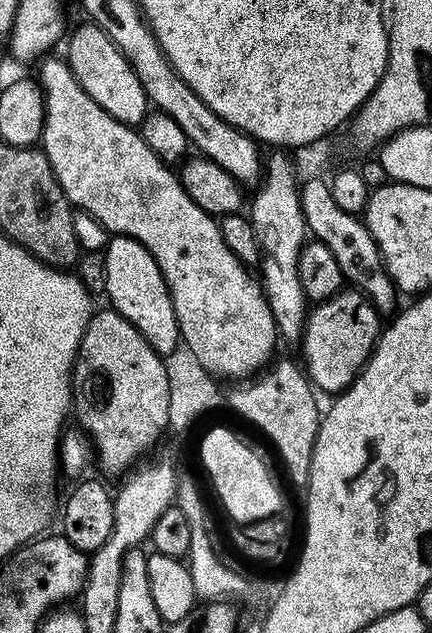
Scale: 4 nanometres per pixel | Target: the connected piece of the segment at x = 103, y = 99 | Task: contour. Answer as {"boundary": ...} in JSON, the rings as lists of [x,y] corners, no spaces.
{"boundary":[[[95,24],[87,25],[78,27],[73,32],[72,39],[71,34],[67,39],[69,42],[66,61],[72,69],[72,75],[76,77],[78,84],[82,84],[86,96],[90,96],[90,100],[94,100],[98,108],[102,108],[102,112],[110,112],[110,116],[114,116],[114,120],[122,124],[139,127],[139,122],[147,116],[148,110],[150,111],[150,103],[142,83],[139,82],[138,76],[134,76],[134,68],[130,68],[126,56],[118,52],[114,40],[106,36],[103,28]]]}

